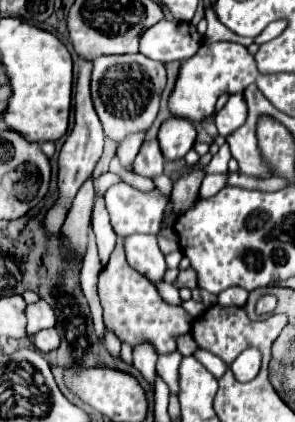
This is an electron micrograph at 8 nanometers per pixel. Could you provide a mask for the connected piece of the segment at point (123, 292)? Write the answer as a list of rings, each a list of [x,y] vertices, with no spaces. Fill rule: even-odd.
[[[117,238],[116,247],[104,268],[105,271],[102,271],[104,276],[100,276],[100,273],[98,277],[97,289],[101,306],[103,306],[105,326],[121,342],[127,342],[131,348],[135,348],[137,344],[149,342],[155,346],[157,354],[169,354],[175,350],[175,338],[191,330],[193,318],[183,308],[169,306],[167,302],[161,300],[157,288],[147,278],[143,278],[143,274],[139,274],[127,264],[121,242],[123,238]]]

